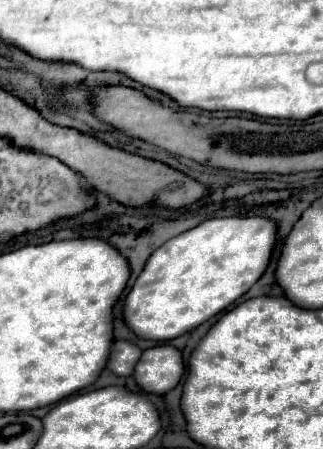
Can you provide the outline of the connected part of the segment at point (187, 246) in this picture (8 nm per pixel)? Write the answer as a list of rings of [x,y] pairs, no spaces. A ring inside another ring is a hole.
[[[215,217],[199,223],[197,227],[169,239],[161,245],[147,261],[145,269],[137,277],[133,289],[125,297],[125,323],[145,339],[169,341],[175,339],[207,319],[221,313],[225,307],[233,305],[241,295],[245,295],[265,273],[273,249],[277,243],[277,225],[269,217]]]

